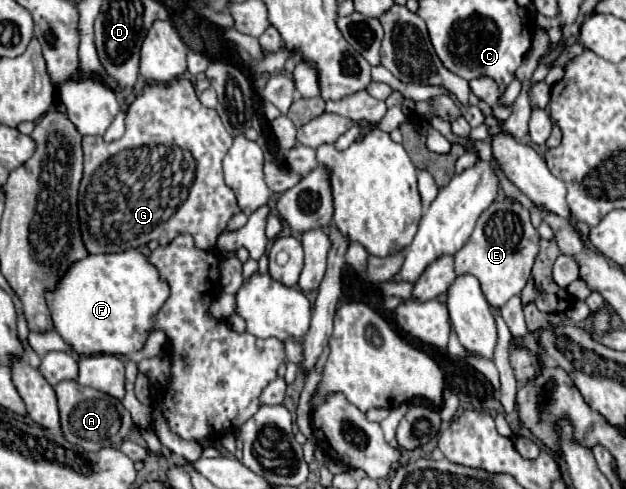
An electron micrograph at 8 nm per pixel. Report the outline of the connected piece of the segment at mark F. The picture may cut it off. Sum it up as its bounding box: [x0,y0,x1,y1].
[44,249,170,355]

